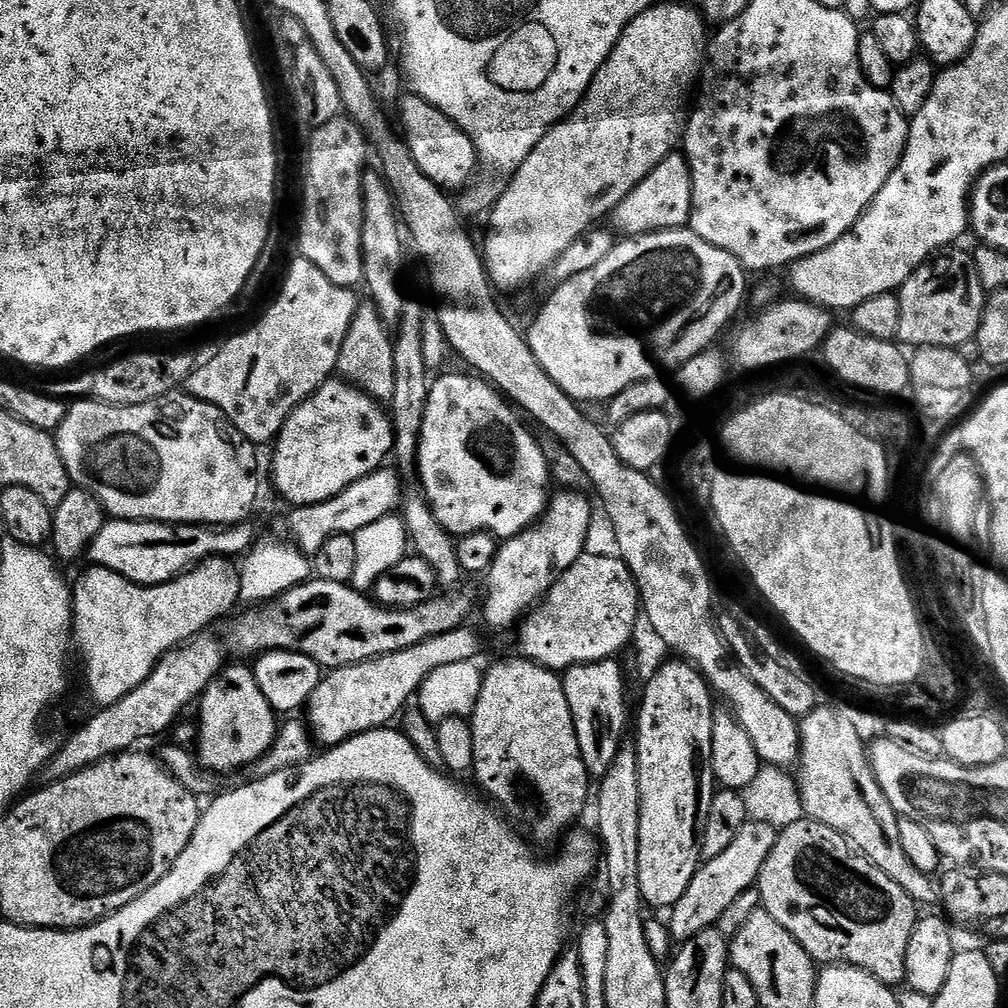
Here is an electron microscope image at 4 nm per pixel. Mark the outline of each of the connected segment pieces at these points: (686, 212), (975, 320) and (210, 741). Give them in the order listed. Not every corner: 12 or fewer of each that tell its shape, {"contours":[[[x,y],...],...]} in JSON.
{"contours":[[[674,150],[612,212],[625,237],[685,227],[692,171]],[[949,246],[898,290],[901,345],[975,340],[986,293]],[[236,662],[198,701],[194,752],[217,774],[255,765],[277,713]]]}

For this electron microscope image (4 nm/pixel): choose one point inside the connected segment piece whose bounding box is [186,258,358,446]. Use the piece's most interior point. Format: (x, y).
(260, 376)

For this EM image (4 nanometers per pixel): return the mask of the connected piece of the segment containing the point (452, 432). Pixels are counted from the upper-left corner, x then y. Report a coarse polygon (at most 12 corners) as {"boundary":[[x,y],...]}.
{"boundary":[[487,380],[431,381],[418,473],[453,537],[544,515],[548,462]]}

